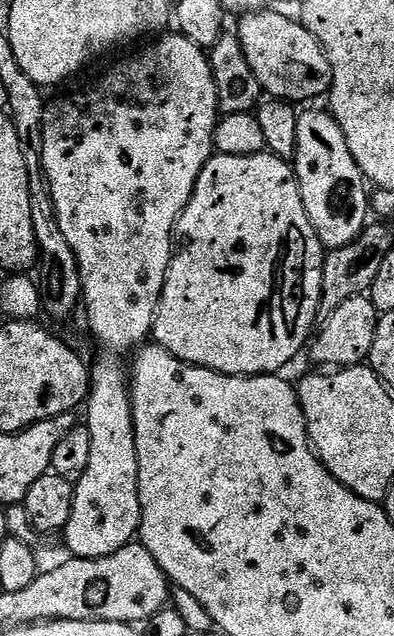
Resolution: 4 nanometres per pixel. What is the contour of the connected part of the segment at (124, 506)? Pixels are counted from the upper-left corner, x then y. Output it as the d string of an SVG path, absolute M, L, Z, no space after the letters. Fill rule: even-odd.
M179 34L161 35L153 39L141 52L133 54L129 60L116 64L89 92L80 96L80 104L89 108L75 108L72 104L60 100L57 104L49 103L44 109L44 125L42 126L42 166L44 177L48 180L48 189L54 202L54 210L58 218L58 226L62 234L66 234L66 242L70 242L70 250L74 250L77 262L80 263L80 291L82 293L82 312L88 315L88 328L92 336L112 356L104 356L90 368L90 387L86 409L88 408L88 420L86 426L90 430L90 462L86 462L86 470L75 481L74 487L74 510L70 514L70 522L66 522L62 539L69 548L71 555L78 560L93 560L94 558L106 558L122 546L133 543L137 539L140 530L140 499L138 498L138 450L136 449L136 435L134 434L134 422L132 421L132 398L130 395L130 376L126 371L126 364L118 357L123 352L131 353L141 347L152 336L152 319L156 316L156 307L160 301L160 292L164 289L164 279L168 273L168 263L172 261L174 251L174 229L177 220L180 219L184 208L190 202L194 186L206 166L206 162L212 159L214 149L212 139L216 133L216 121L218 109L216 107L216 87L214 86L214 74L210 70L208 52L203 48L194 46L190 38Z

